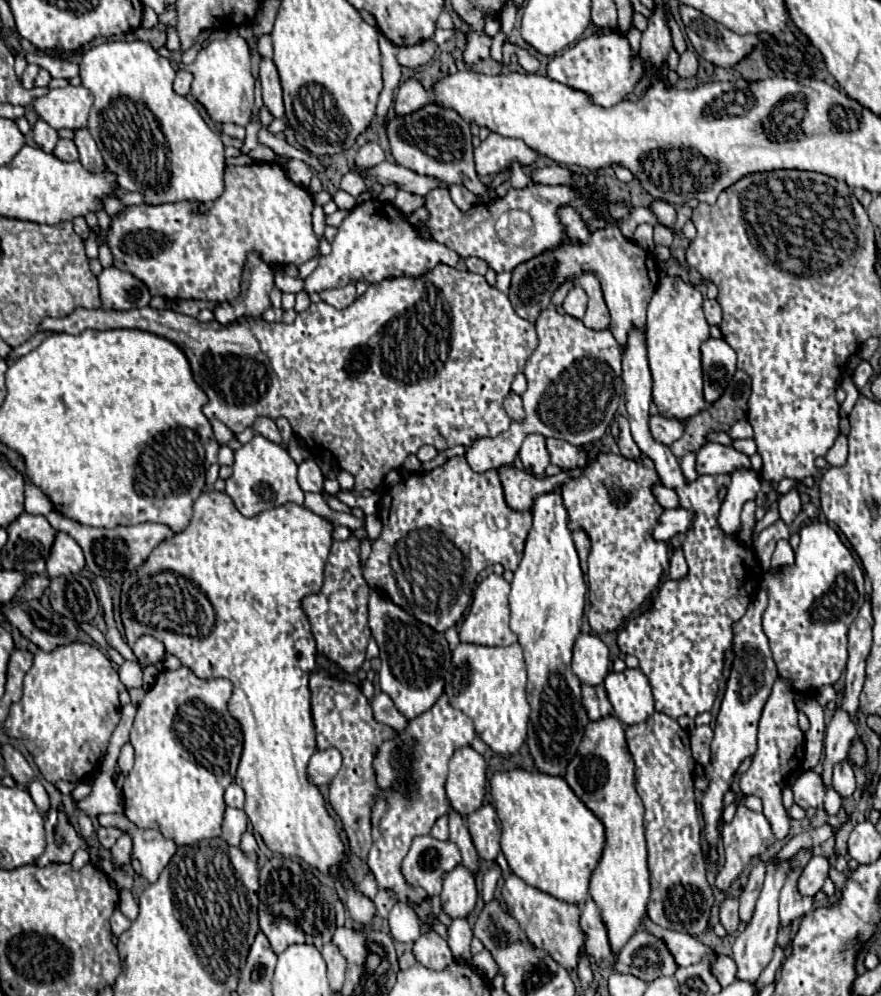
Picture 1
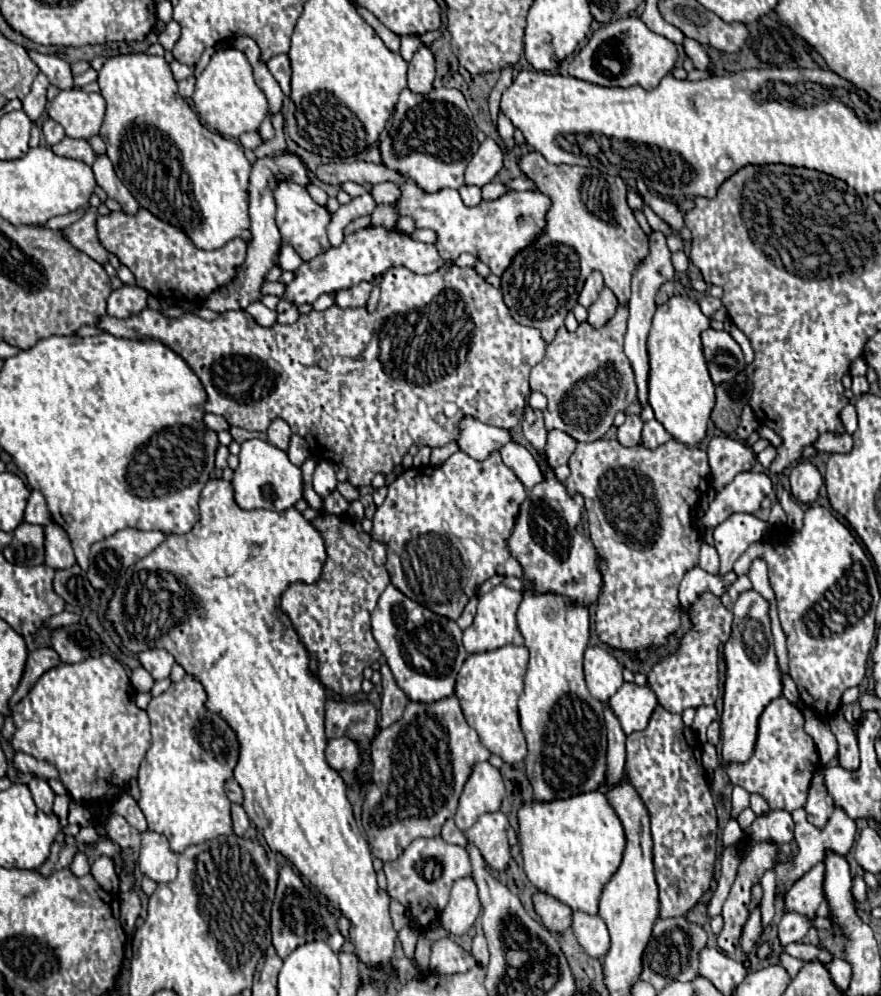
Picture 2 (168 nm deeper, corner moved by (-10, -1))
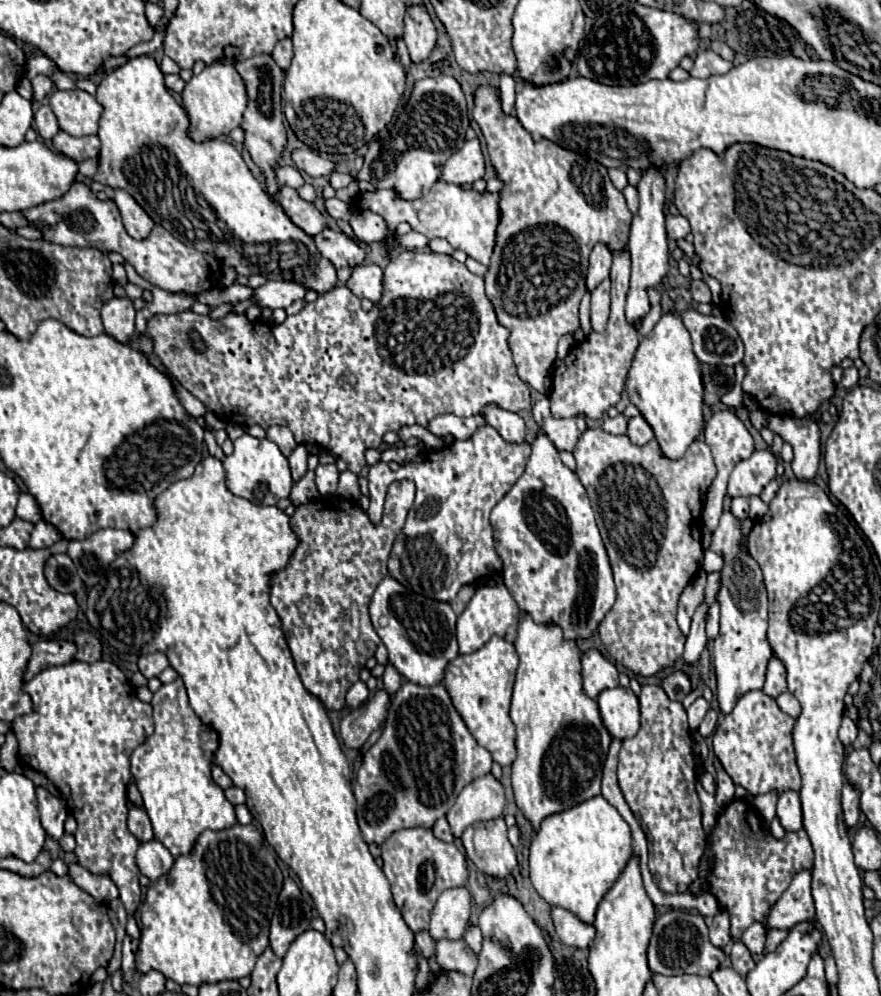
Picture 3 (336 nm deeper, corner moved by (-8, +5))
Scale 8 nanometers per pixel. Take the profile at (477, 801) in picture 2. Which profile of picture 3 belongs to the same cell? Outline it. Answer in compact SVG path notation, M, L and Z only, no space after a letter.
M491 774L473 780L461 790L457 802L447 812L453 836L461 838L465 828L469 828L471 824L503 816L503 806L505 806L503 786Z

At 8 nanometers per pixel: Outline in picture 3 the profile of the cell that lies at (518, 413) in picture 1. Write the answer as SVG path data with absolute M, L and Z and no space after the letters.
M545 434L537 436L531 446L533 452L525 472L491 510L493 540L495 550L503 562L505 586L517 606L527 612L537 624L559 626L565 640L589 640L615 602L615 584L607 550L595 524L595 512L577 474L561 462L557 448Z

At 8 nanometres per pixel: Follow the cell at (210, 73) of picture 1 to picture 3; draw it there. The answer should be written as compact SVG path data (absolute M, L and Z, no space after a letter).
M229 60L215 62L203 68L201 74L193 76L185 84L181 98L183 98L183 108L187 112L187 118L189 118L189 138L193 142L207 142L213 138L229 136L229 132L241 124L241 116L247 104L245 84L241 76L237 76L237 70Z

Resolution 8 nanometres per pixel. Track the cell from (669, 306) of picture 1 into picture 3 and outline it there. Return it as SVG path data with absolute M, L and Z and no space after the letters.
M673 312L663 314L649 336L639 342L633 364L627 372L625 390L631 404L639 408L641 416L651 426L663 456L679 460L705 426L701 362L693 356L691 336L679 316Z

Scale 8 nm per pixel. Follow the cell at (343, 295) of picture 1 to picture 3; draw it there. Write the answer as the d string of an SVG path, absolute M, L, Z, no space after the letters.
M359 264L355 266L353 276L347 282L347 288L355 296L367 298L373 304L377 304L383 290L383 270L377 264Z

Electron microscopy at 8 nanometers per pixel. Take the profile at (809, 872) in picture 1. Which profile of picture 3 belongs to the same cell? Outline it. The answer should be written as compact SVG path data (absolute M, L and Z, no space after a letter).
M803 870L793 878L791 886L773 904L767 916L767 930L771 928L789 930L793 928L793 924L813 918L815 918L815 906L811 896L811 872Z

